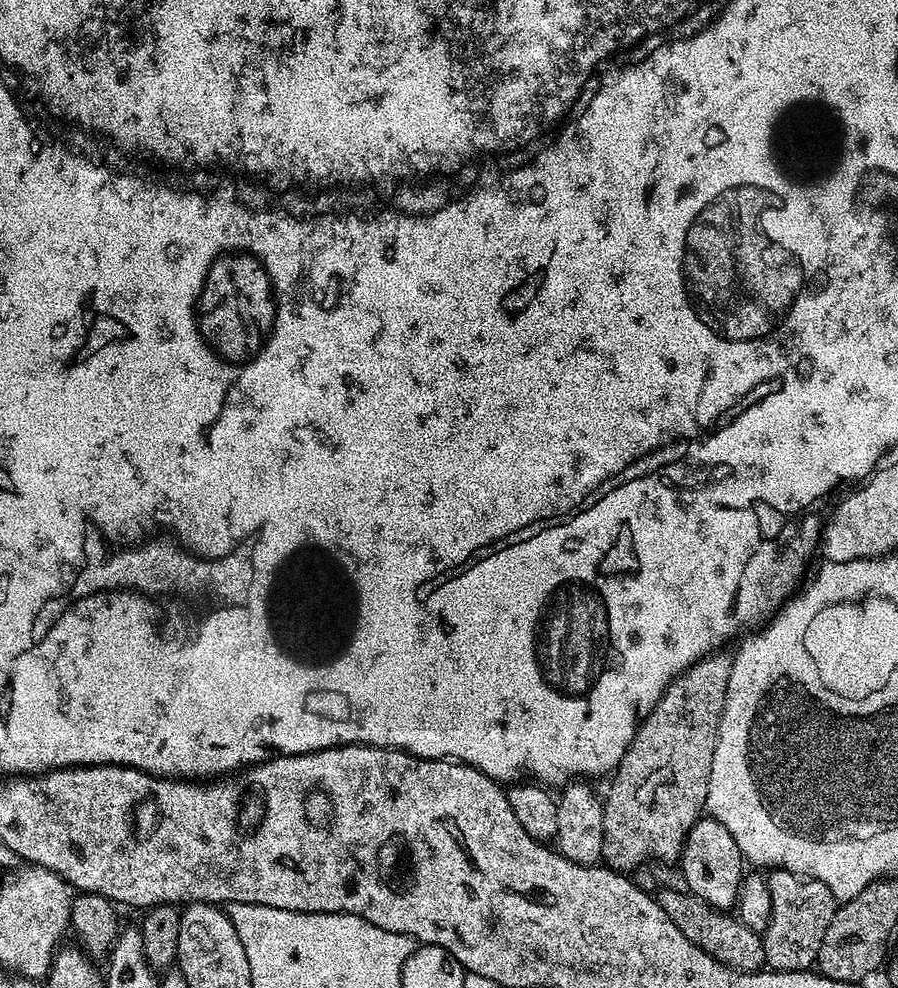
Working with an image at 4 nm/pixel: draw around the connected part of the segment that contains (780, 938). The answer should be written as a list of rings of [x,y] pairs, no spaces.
[[[772,870],[766,876],[772,895],[770,926],[762,934],[764,962],[773,972],[807,972],[818,958],[826,929],[834,922],[838,901],[822,882],[801,878],[795,872]]]

